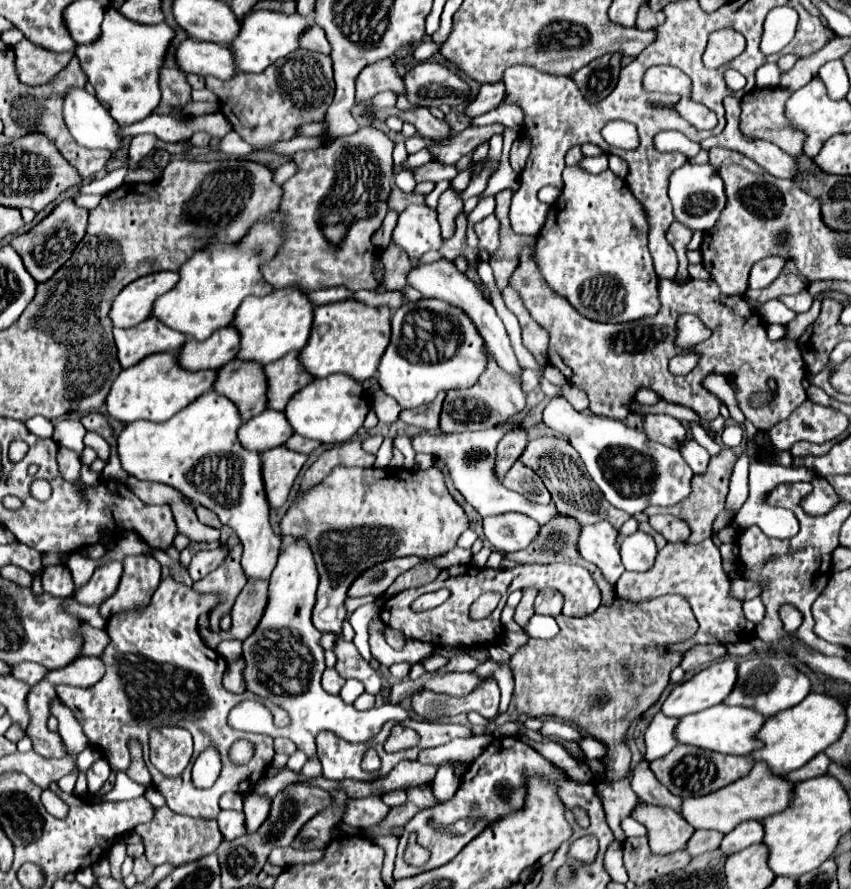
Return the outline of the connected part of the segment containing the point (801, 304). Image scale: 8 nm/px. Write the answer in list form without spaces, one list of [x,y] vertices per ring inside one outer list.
[[[807,290],[797,294],[792,295],[785,299],[785,296],[779,298],[787,308],[791,308],[795,314],[801,314],[801,312],[807,312],[813,303],[813,296],[807,292]]]

